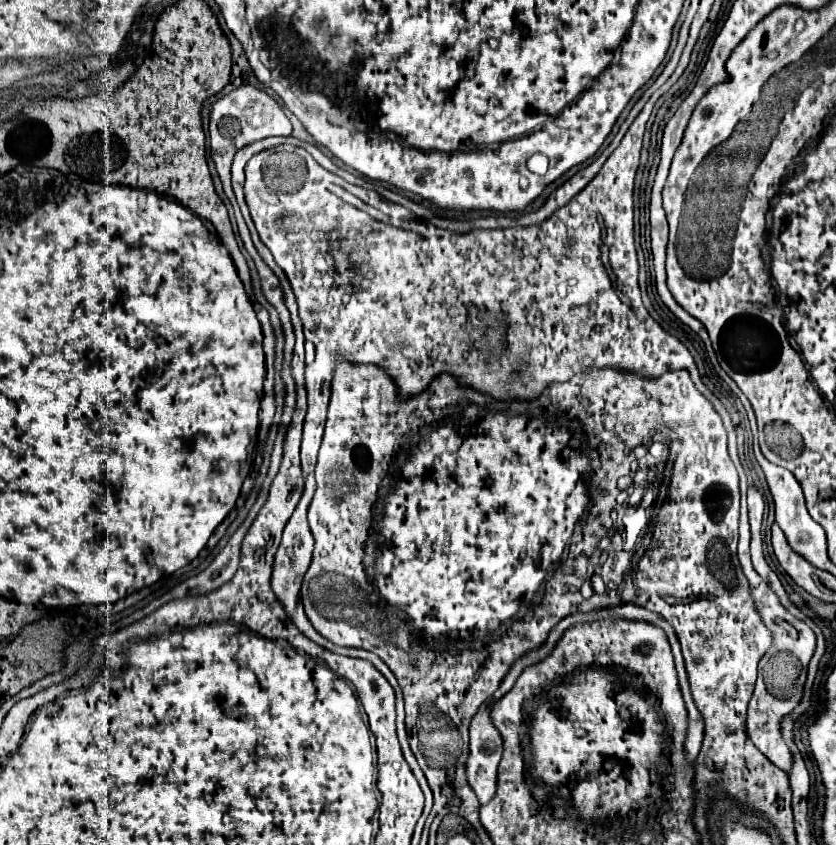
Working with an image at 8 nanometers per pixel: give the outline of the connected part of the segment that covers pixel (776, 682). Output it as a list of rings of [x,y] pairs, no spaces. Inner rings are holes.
[[[743,502],[741,504],[741,518],[739,518],[739,552],[737,552],[737,556],[739,556],[743,574],[749,582],[755,610],[761,614],[763,624],[773,632],[773,644],[765,652],[765,656],[759,660],[759,676],[757,676],[755,690],[753,690],[753,696],[749,700],[749,706],[747,706],[747,722],[745,724],[747,724],[747,736],[759,748],[759,752],[765,754],[777,768],[787,772],[793,762],[791,762],[789,748],[785,746],[785,742],[781,738],[779,718],[789,714],[803,696],[803,684],[807,678],[807,664],[815,652],[815,634],[805,622],[791,616],[779,604],[779,600],[773,594],[773,590],[769,588],[769,584],[763,582],[761,576],[753,570],[751,556],[749,556],[749,538],[751,538],[749,518],[747,518],[747,506]]]

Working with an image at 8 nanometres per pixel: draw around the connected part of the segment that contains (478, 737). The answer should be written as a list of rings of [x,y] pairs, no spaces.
[[[489,704],[479,706],[469,724],[469,756],[465,774],[469,786],[475,790],[479,802],[487,802],[495,796],[497,764],[503,754],[503,742],[495,726],[489,720]]]

